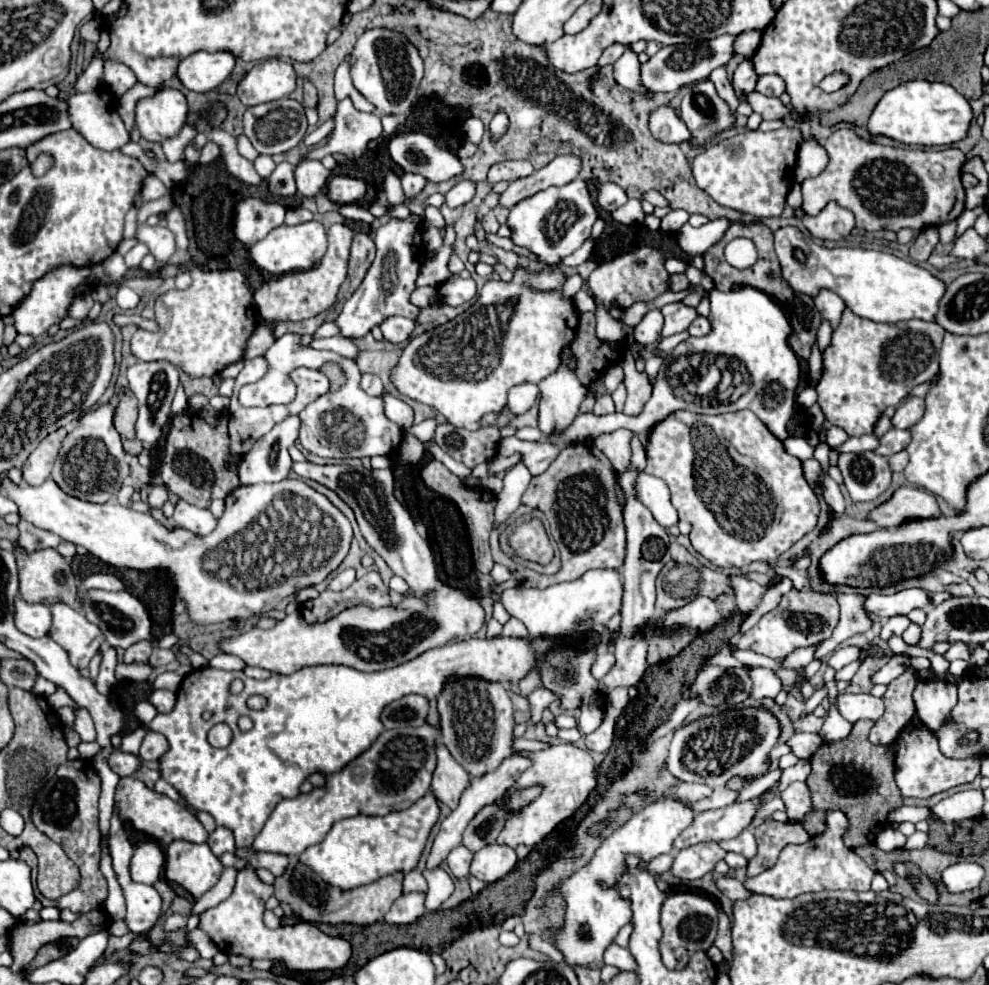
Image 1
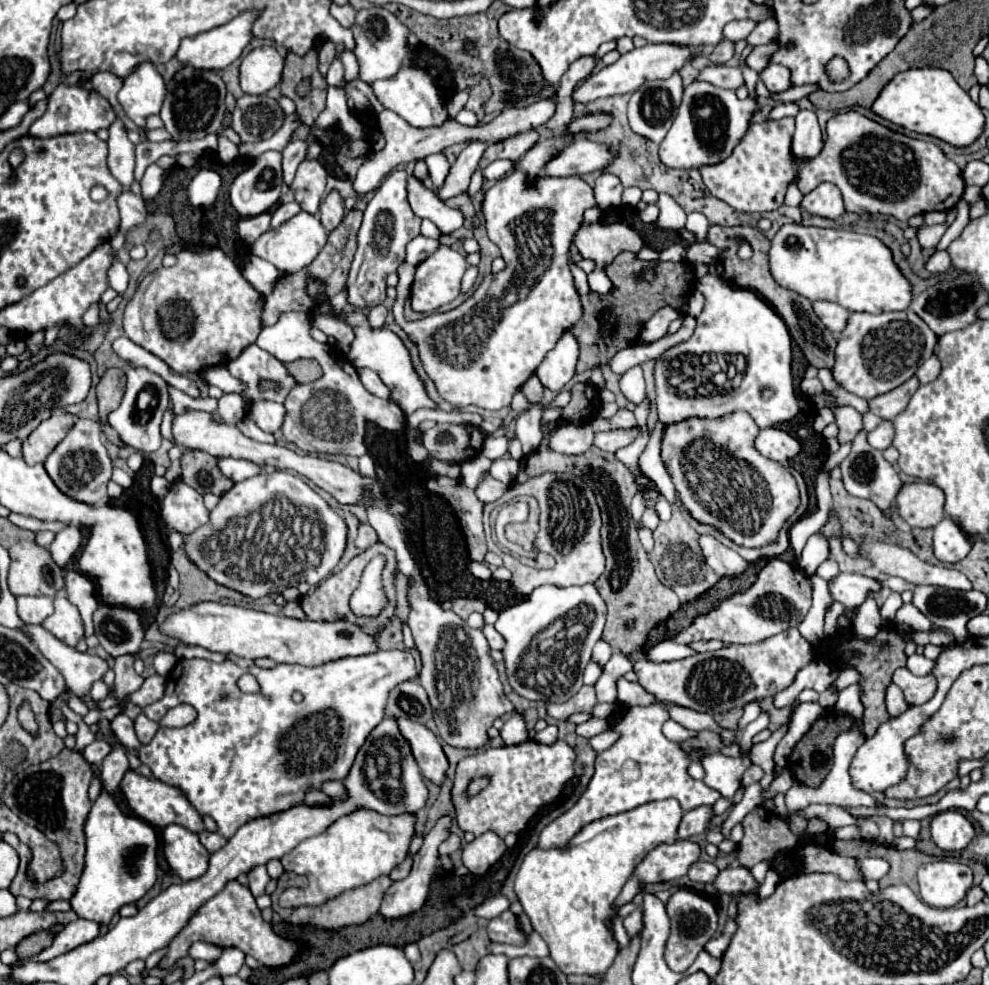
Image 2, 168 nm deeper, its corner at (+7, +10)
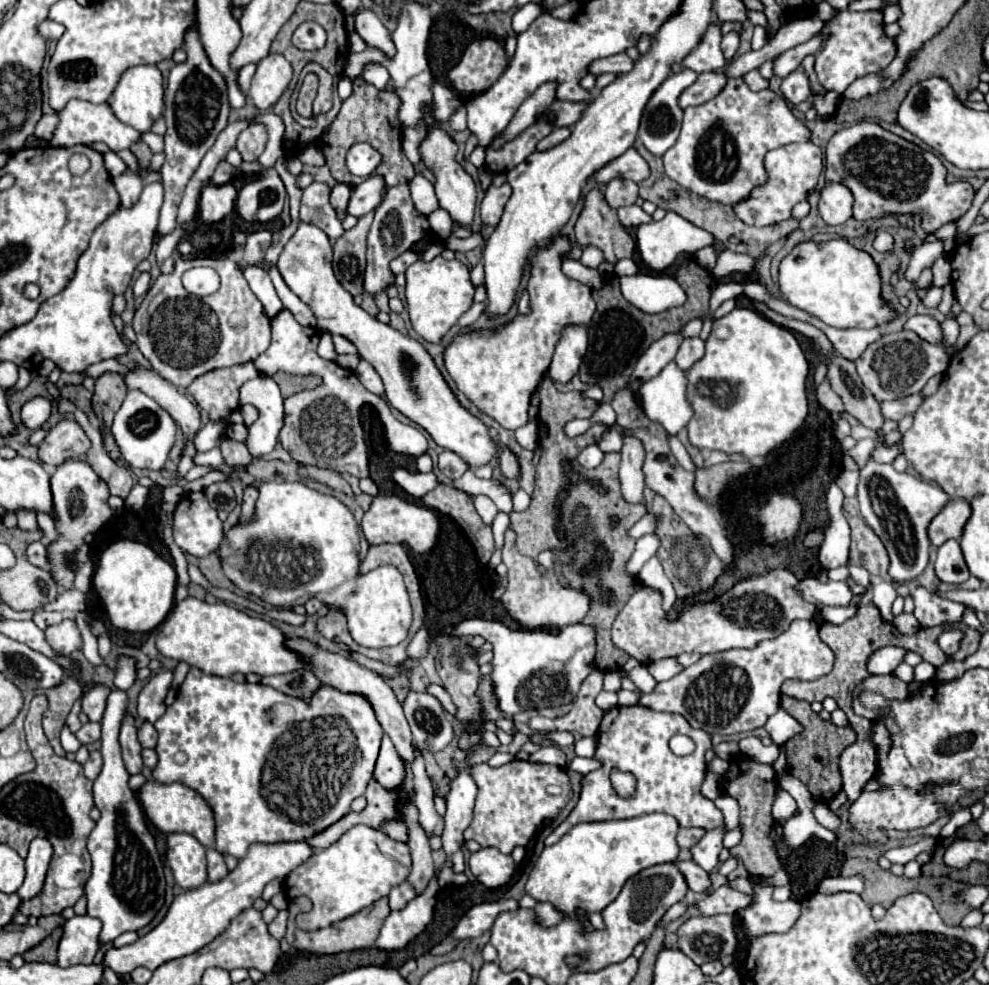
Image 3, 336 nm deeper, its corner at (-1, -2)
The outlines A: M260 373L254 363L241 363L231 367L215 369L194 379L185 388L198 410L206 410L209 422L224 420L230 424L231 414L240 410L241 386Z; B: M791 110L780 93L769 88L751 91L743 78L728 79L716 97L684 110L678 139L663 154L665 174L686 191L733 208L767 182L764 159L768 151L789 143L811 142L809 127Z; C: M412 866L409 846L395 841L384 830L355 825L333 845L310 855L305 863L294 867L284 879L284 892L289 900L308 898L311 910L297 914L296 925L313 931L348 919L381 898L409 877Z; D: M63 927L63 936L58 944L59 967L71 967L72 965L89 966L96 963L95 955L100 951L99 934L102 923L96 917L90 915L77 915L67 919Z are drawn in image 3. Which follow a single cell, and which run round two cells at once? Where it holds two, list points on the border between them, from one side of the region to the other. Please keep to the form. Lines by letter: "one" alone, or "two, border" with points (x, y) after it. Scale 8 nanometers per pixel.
A: one
B: one
C: one
D: one

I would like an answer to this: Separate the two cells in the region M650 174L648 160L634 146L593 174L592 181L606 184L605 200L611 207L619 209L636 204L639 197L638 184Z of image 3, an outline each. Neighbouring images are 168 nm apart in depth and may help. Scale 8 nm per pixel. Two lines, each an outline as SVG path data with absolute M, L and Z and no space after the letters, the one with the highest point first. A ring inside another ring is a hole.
M636 146L625 151L623 155L619 155L613 162L609 162L608 166L602 167L596 174L593 174L592 181L596 184L606 184L611 179L621 177L636 181L638 184L647 179L652 174L648 164L648 160L637 151Z
M621 177L611 179L604 190L605 200L615 209L636 204L639 197L638 183Z

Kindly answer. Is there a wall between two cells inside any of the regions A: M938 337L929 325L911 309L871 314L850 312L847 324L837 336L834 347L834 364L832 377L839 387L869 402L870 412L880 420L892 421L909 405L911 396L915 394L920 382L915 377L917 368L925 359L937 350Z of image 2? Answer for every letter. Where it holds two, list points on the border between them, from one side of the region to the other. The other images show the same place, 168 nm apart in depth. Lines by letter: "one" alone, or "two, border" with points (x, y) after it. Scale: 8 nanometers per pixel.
A: two, border (914, 376), (891, 389), (868, 401)

